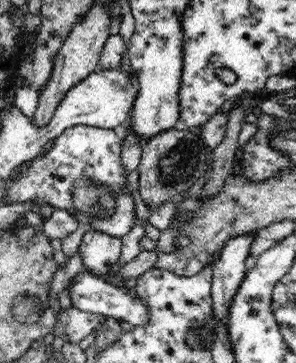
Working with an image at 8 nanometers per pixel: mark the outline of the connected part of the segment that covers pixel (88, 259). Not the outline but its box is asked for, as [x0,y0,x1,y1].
[77,227,121,275]

